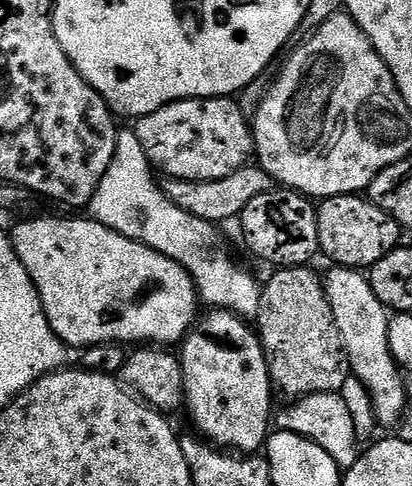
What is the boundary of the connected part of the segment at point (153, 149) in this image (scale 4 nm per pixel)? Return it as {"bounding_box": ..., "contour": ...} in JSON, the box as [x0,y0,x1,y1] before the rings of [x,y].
{"bounding_box":[133,97,254,181],"contour":[[[234,97],[221,99],[181,99],[175,103],[166,103],[156,113],[148,113],[137,120],[133,128],[136,137],[140,137],[140,145],[144,145],[144,153],[148,157],[151,168],[163,171],[163,176],[184,181],[220,181],[220,177],[228,177],[247,166],[254,155],[254,136],[252,123],[242,112],[239,100]]]}

